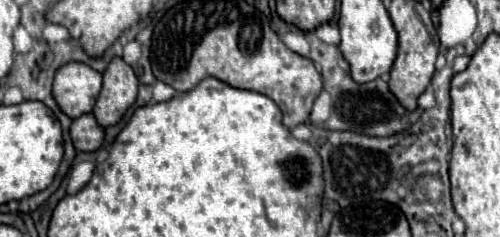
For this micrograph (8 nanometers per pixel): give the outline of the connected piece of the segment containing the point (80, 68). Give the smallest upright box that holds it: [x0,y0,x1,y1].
[54,61,102,119]

